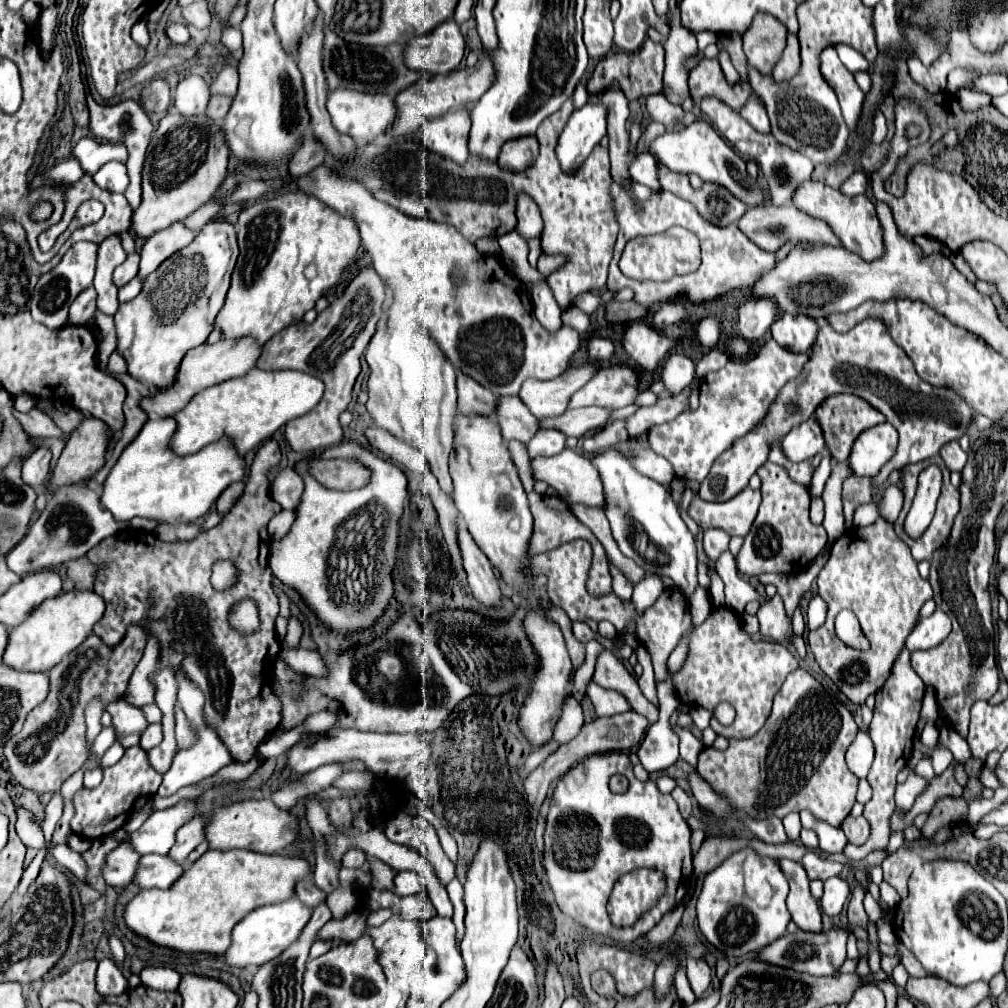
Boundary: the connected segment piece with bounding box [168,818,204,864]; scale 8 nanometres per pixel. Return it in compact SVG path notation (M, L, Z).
M196 818L190 820L188 824L184 824L178 832L176 832L176 844L170 848L168 856L172 856L172 860L184 864L190 852L204 840L204 820Z

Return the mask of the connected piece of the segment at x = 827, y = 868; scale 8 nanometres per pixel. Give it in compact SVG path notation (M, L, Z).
M806 852L802 858L802 866L808 872L810 880L828 880L830 876L840 876L842 864L832 862L832 860L822 860L820 856L816 856L814 852Z

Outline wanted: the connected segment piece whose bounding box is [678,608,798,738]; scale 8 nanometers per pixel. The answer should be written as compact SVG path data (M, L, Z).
M714 608L708 620L690 634L690 654L684 668L678 672L678 696L686 704L698 704L714 710L720 702L728 702L736 710L732 726L722 726L716 718L710 726L726 738L754 736L770 716L772 698L780 690L790 672L798 668L798 660L782 642L760 640L752 642L744 632L740 618L730 608Z

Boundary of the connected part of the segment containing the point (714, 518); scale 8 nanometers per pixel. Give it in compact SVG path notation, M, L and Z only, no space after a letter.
M692 480L686 482L686 488L694 490L694 498L686 508L686 512L702 530L722 528L732 536L746 536L750 532L750 526L756 518L758 504L760 504L758 490L744 488L744 492L736 494L732 500L714 504L714 502L700 500L698 484L692 484Z

